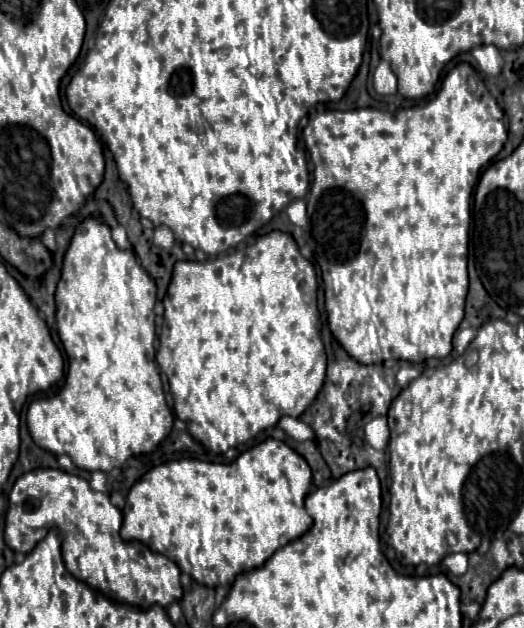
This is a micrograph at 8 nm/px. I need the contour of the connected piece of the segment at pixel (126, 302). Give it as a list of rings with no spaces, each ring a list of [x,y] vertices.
[[[94,218],[84,220],[66,250],[62,278],[56,290],[56,324],[70,362],[68,376],[58,394],[35,399],[26,414],[29,433],[40,448],[56,456],[70,456],[78,468],[110,472],[112,468],[124,468],[130,456],[150,454],[170,434],[174,416],[166,404],[154,358],[154,304],[156,284],[140,268],[134,254],[116,248],[106,224]]]

